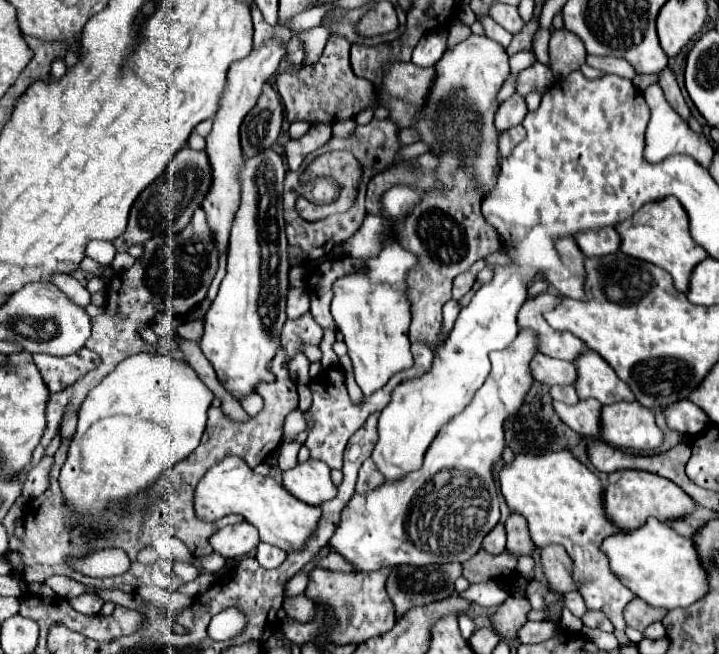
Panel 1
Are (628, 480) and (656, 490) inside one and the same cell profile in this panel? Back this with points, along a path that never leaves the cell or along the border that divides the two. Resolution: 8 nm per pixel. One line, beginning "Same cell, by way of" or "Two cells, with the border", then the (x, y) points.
Same cell, by way of (641, 486)

